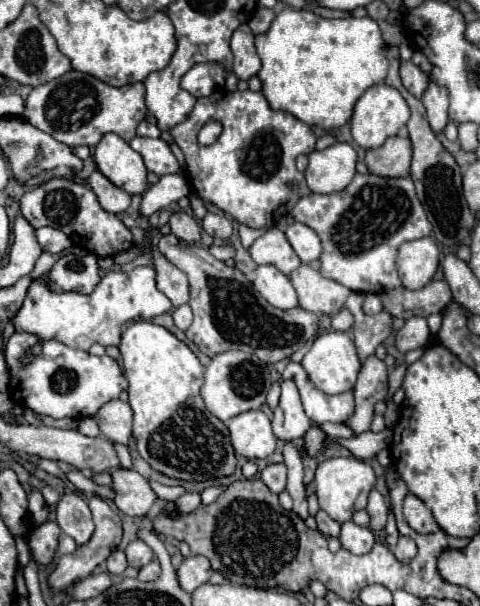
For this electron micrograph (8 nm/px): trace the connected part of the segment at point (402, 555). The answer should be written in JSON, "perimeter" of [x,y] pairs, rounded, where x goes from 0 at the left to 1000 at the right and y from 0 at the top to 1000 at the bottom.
{"perimeter":[[[831,884],[831,894],[827,894],[819,914],[823,914],[823,921],[827,921],[831,927],[852,927],[852,924],[869,914],[865,891],[852,888],[852,884]]]}

